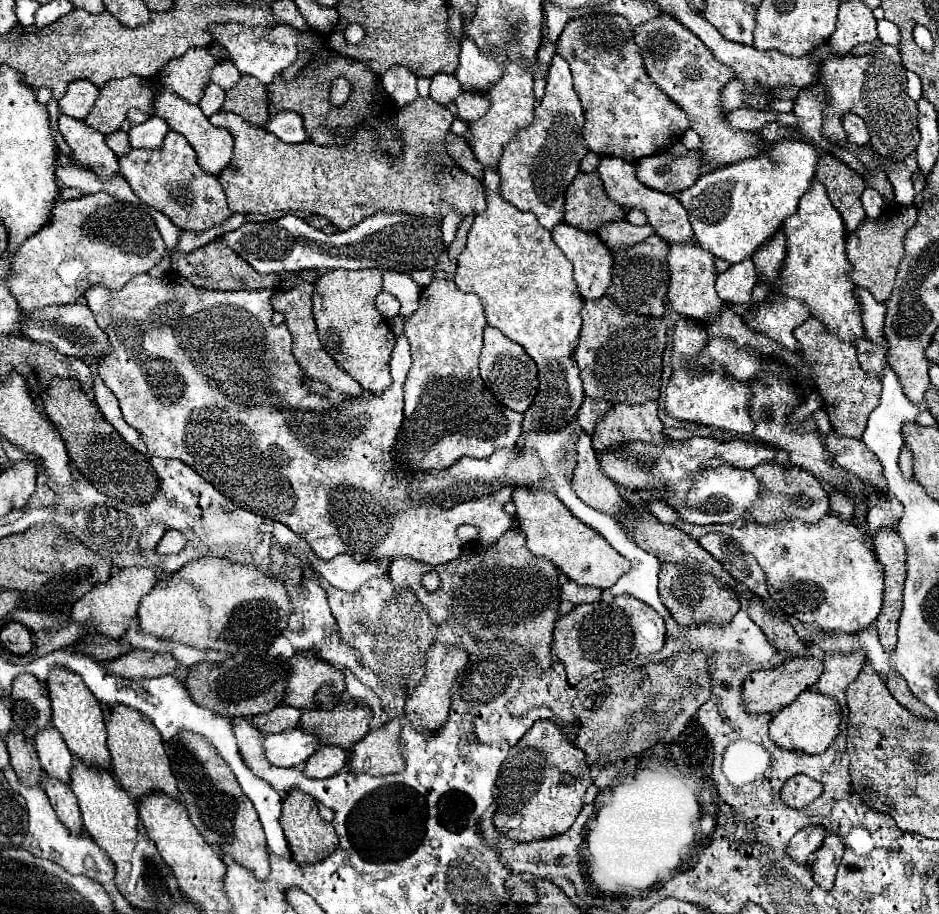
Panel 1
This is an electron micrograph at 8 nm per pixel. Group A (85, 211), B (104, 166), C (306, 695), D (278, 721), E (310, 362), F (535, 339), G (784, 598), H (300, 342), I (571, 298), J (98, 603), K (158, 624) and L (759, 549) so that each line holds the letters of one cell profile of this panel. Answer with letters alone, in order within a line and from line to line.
A
B
C
D
E H
F I
G L
J
K

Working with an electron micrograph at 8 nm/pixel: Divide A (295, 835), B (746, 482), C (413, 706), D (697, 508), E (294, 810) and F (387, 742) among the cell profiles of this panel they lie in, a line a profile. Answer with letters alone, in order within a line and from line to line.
A E
B D
C
F

